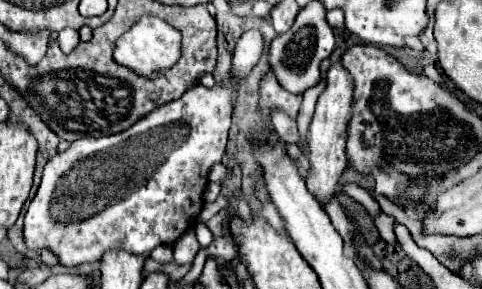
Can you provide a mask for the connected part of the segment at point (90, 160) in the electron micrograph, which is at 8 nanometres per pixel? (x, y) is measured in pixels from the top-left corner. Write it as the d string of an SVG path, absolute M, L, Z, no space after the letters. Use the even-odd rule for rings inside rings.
M248 30L244 32L236 46L234 46L234 58L232 58L232 66L230 66L230 76L228 80L224 82L216 82L214 88L206 88L202 84L198 84L196 88L190 88L188 92L182 94L182 98L178 100L172 100L164 106L158 106L154 108L148 116L140 118L140 122L136 122L132 128L120 132L120 134L114 134L114 136L104 136L104 138L82 138L82 140L76 140L70 144L70 148L66 152L58 152L52 160L50 160L50 166L44 166L44 172L42 172L42 182L40 182L40 188L36 192L36 196L32 198L28 210L26 210L26 216L24 216L24 244L28 250L32 252L42 252L42 250L50 250L52 254L58 256L60 264L66 266L66 268L74 268L74 266L80 266L80 264L98 264L104 256L104 252L108 250L126 250L126 252L132 252L132 254L142 254L142 256L150 256L150 252L160 246L160 244L174 244L178 242L190 228L196 226L196 218L200 216L202 212L202 206L204 206L204 192L206 192L206 186L208 186L208 172L210 168L222 160L222 154L226 150L226 140L228 140L228 130L230 130L230 120L232 120L232 110L234 110L234 100L238 98L238 86L240 86L240 80L246 78L246 74L252 72L252 68L258 64L260 56L264 52L264 38L262 38L262 32L260 30Z

